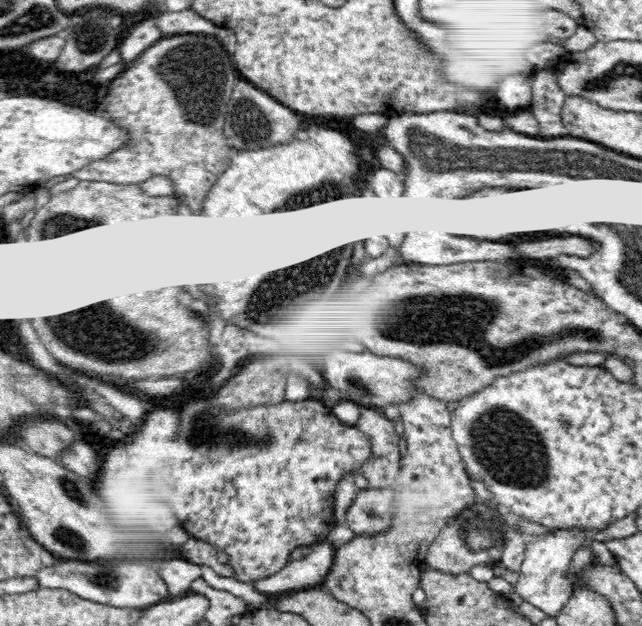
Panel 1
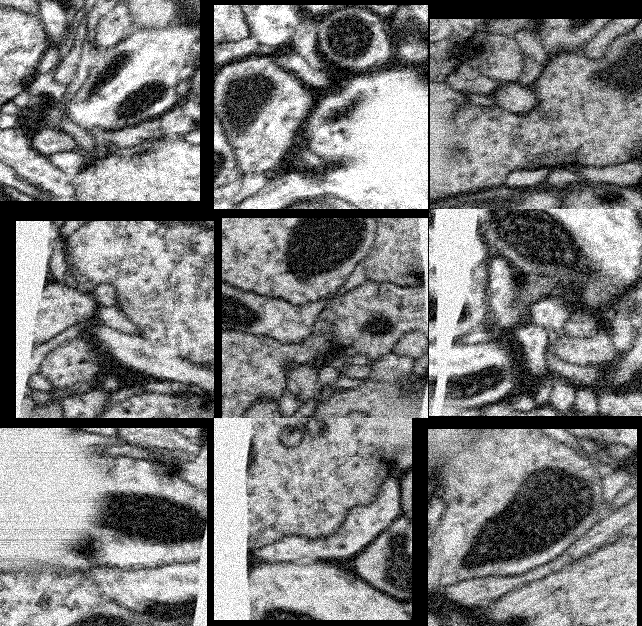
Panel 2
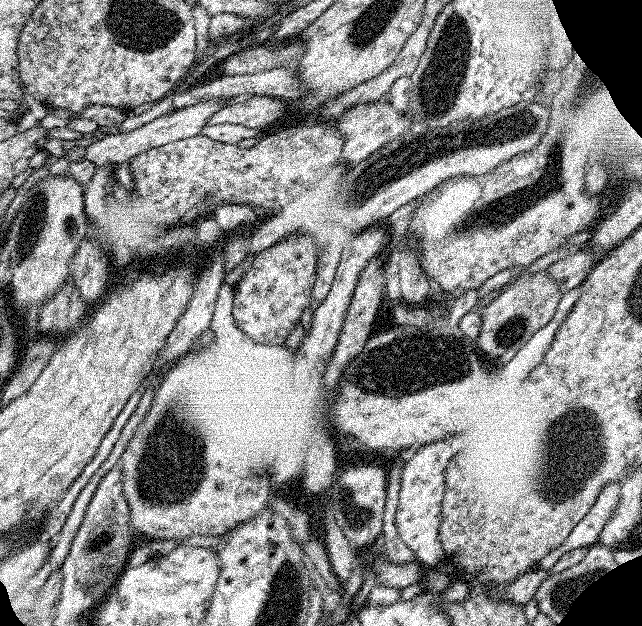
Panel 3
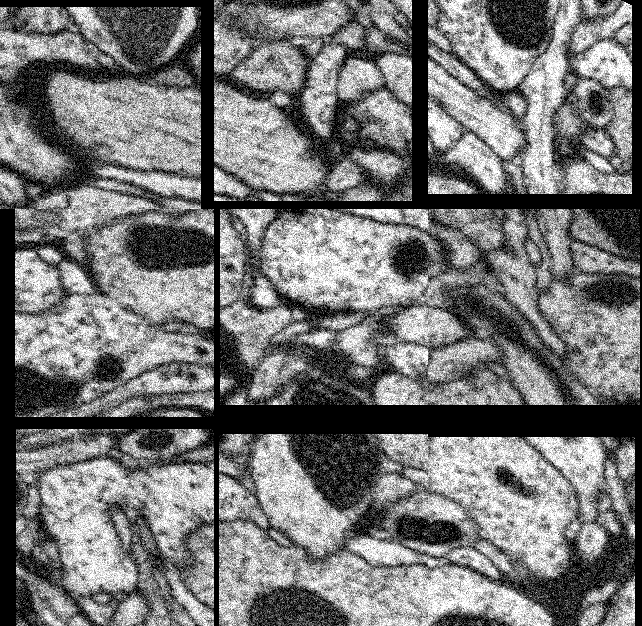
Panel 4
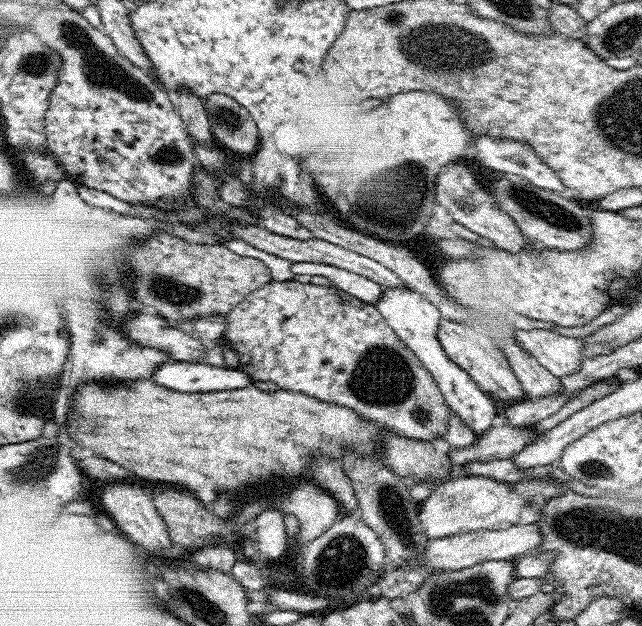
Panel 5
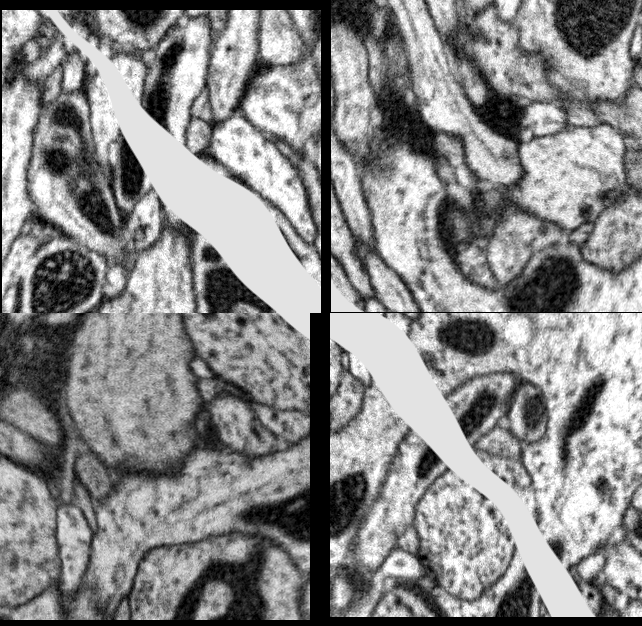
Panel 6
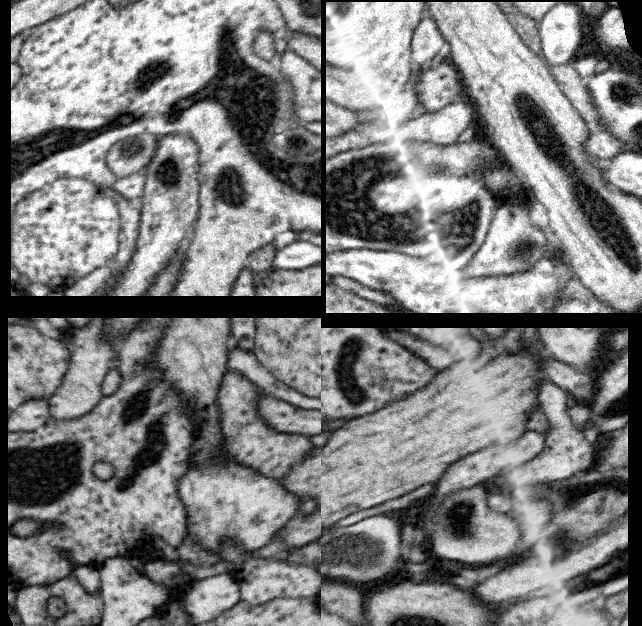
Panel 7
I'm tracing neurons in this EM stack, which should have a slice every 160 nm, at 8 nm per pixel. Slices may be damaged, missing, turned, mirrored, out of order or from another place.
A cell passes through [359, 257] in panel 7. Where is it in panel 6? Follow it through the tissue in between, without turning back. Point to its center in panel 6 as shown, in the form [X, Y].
[390, 291]

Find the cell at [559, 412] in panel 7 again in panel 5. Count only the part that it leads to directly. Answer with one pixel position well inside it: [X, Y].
[413, 319]

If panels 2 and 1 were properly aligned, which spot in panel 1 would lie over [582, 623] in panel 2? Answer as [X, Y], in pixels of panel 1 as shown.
[69, 436]

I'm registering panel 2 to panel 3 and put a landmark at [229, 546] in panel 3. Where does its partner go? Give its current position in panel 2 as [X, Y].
[334, 192]

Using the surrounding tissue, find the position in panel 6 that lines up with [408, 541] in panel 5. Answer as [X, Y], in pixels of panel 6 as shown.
[104, 237]

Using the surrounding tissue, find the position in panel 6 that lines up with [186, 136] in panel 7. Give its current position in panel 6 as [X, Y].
[531, 356]

